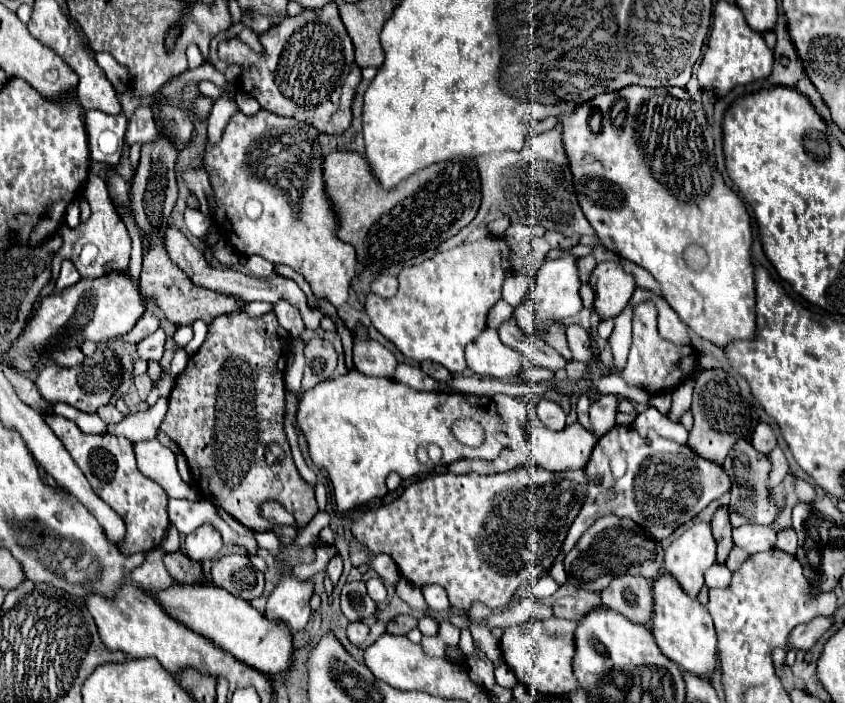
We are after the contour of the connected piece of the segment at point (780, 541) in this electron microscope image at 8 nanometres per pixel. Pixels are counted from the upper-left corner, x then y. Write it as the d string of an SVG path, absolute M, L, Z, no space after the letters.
M793 528L781 530L781 532L777 534L777 544L775 544L775 548L783 550L783 552L787 552L787 554L795 554L795 550L797 550L797 534L795 534L795 530L793 530Z

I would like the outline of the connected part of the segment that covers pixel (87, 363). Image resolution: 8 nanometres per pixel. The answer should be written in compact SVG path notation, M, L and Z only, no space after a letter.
M97 344L97 350L93 356L85 356L85 360L79 366L73 368L63 368L59 364L47 364L39 376L37 376L37 386L41 396L55 404L55 402L65 402L71 404L83 412L97 412L97 408L109 404L111 396L119 388L123 380L121 374L121 362L119 358L109 350L109 344Z

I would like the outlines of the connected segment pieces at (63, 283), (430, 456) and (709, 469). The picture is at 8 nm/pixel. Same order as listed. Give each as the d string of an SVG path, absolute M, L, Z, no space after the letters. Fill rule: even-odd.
M63 260L63 264L61 264L61 274L59 274L57 282L55 282L55 290L61 292L61 290L65 290L65 288L71 288L71 286L75 286L75 282L79 282L79 278L81 278L81 276L79 276L75 264L71 264L71 260Z
M351 370L339 378L319 382L319 386L303 392L297 408L297 426L307 438L311 460L329 472L335 486L335 502L339 512L349 512L351 508L373 500L375 496L387 494L385 478L397 472L401 478L423 476L437 465L451 464L461 458L497 458L503 448L507 448L507 436L503 432L503 418L497 414L497 404L487 396L473 394L443 394L443 392L419 392L391 378L365 376L359 370ZM457 418L475 418L485 428L485 442L477 448L463 446L451 434L451 424Z
M613 426L607 434L603 434L603 438L597 440L585 466L585 474L589 476L589 480L595 480L599 472L603 472L603 480L601 484L591 482L591 486L587 486L585 502L567 532L561 556L565 554L565 550L571 550L571 546L575 546L575 538L579 538L579 534L587 530L587 526L591 526L595 518L607 514L631 518L647 532L655 534L657 540L669 538L675 528L695 518L705 506L709 506L711 500L727 494L727 490L731 488L731 482L719 464L701 458L689 446L661 438L655 432L651 432L649 438L641 438L631 426ZM615 452L623 454L627 462L627 472L623 478L615 478L609 468L609 458Z

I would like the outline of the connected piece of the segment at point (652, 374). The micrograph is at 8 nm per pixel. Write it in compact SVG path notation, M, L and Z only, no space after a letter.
M651 300L635 304L633 310L633 344L629 350L629 362L619 374L629 386L641 388L649 394L673 390L679 382L697 372L697 356L693 346L675 346L663 340L657 332L657 308Z

